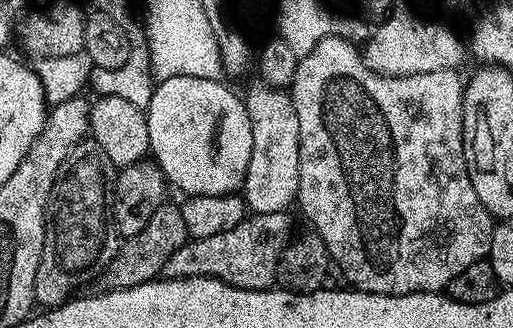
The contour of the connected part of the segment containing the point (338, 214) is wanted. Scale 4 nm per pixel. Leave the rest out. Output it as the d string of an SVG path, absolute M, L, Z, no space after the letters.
M345 35L323 38L309 54L302 56L297 62L291 96L295 115L299 115L299 187L296 204L301 205L305 217L314 225L316 236L323 239L332 264L343 267L346 282L356 292L378 293L388 297L398 297L408 293L440 293L448 290L451 279L459 275L459 271L467 271L471 263L486 260L489 256L489 244L495 218L489 214L487 207L479 203L479 195L475 195L475 187L471 187L471 179L465 162L463 151L463 99L465 87L463 77L457 69L431 71L423 75L407 75L406 77L388 77L377 73L363 56L362 50L349 42Z

